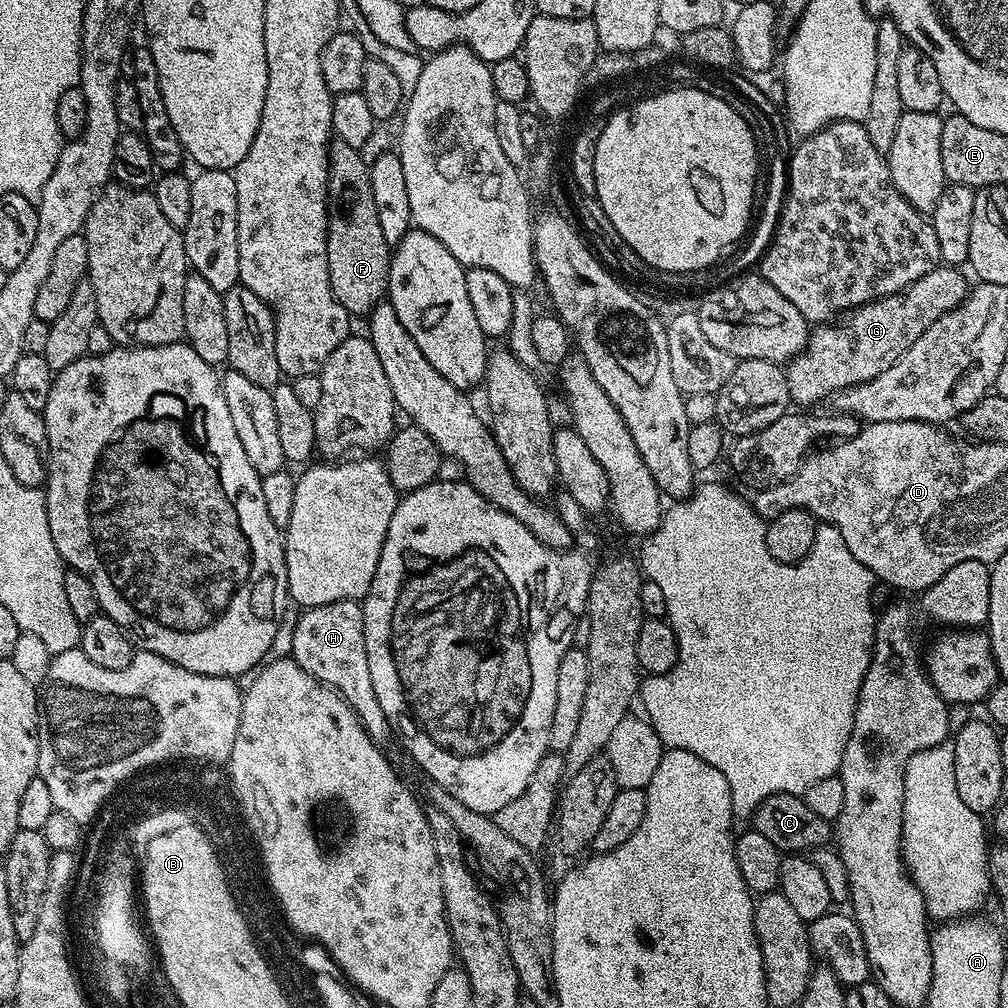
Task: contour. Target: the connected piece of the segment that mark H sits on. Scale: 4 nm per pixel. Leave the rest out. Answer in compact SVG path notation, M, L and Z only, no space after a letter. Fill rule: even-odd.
M339 600L338 602L303 609L296 617L293 648L290 656L291 659L295 660L298 667L306 670L306 674L310 674L328 688L335 688L339 696L354 710L354 714L367 732L377 734L376 732L386 728L384 711L382 706L378 706L378 694L374 694L374 686L370 682L370 662L364 641L364 610L357 601Z

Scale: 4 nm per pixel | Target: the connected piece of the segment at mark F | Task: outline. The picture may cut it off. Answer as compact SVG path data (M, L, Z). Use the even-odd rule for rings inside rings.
M338 139L329 144L326 258L334 298L338 298L352 318L367 317L385 299L388 290L390 246L386 238L382 238L382 226L378 223L378 206L374 206L374 190L370 190L369 167L361 149L346 146L346 142Z

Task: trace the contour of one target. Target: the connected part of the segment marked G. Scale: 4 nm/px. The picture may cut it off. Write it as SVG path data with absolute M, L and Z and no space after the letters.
M937 266L909 288L854 308L835 322L813 327L808 345L786 364L792 404L816 404L850 386L876 380L882 370L890 370L942 314L954 310L967 298L970 283L960 272L963 271L956 266Z

